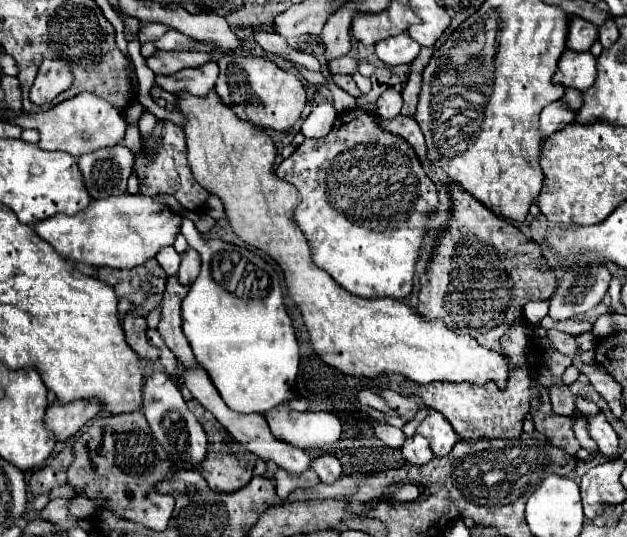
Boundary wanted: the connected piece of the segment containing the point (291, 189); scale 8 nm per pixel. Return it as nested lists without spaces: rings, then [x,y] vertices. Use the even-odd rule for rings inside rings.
[[[216,91],[208,93],[208,97],[192,97],[190,93],[180,93],[176,109],[186,117],[184,131],[188,143],[188,165],[192,169],[192,175],[208,193],[220,197],[232,231],[244,243],[262,249],[280,265],[280,269],[284,271],[288,295],[302,313],[314,353],[324,363],[354,377],[378,377],[382,373],[400,373],[420,385],[432,381],[468,381],[474,385],[484,385],[488,381],[494,381],[498,387],[502,387],[506,383],[508,361],[500,353],[478,345],[470,335],[452,333],[440,321],[426,321],[424,317],[416,317],[416,311],[398,299],[356,297],[342,289],[324,269],[312,263],[310,245],[302,229],[294,221],[294,209],[300,203],[300,195],[292,183],[276,177],[276,147],[272,139],[264,133],[264,129],[252,125],[250,121],[238,119],[236,113],[232,113],[232,109],[228,109],[228,105],[224,105],[220,97],[216,97]]]

